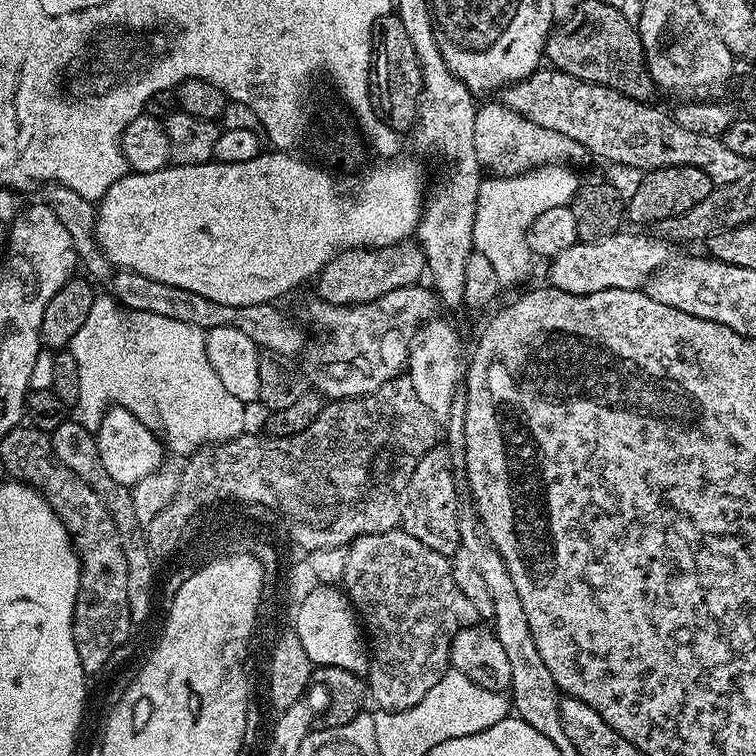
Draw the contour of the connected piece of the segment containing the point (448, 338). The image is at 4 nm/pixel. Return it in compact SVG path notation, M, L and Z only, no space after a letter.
M441 318L427 320L412 339L412 349L408 355L406 375L414 382L414 390L422 406L431 416L446 418L452 404L458 399L466 375L466 348L460 336Z

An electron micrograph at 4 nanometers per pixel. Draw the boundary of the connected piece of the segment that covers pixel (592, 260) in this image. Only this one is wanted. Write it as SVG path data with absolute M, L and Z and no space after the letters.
M621 230L615 236L602 238L596 244L577 242L570 250L562 250L562 254L551 257L548 268L547 283L558 290L566 290L566 294L598 294L598 290L630 290L643 289L648 279L660 268L669 263L669 245L665 241L652 236L631 236L627 230Z

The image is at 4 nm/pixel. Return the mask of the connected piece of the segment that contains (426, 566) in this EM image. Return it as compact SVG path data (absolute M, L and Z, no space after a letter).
M403 530L366 534L347 545L342 588L366 633L366 644L370 649L366 683L371 703L376 703L375 707L382 712L401 712L410 710L410 706L418 706L418 702L422 702L427 692L449 671L454 634L481 619L480 612L474 610L466 594L458 590L451 559L430 550L430 546L422 546L418 538Z

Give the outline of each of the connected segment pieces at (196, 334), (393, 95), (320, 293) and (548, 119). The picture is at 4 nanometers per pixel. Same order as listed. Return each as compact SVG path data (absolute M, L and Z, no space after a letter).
M186 322L173 324L88 324L84 332L100 332L100 340L92 340L89 347L102 356L100 364L107 371L97 369L93 376L81 377L80 402L78 419L85 428L95 430L109 408L125 408L130 414L138 417L142 423L164 428L163 439L167 447L176 452L191 454L205 444L223 444L241 435L244 428L244 412L246 406L226 386L222 386L218 374L214 374L214 366L210 366L210 358L206 356L205 329L190 326Z
M394 14L384 16L376 24L371 85L372 106L376 109L376 115L395 132L404 134L407 128L408 131L415 129L420 95L424 89L422 70L418 66L418 54L414 54L414 45Z
M416 242L391 244L385 248L351 248L333 258L315 277L315 295L328 304L369 304L395 288L420 284L426 272L424 250Z
M544 66L503 89L502 103L540 128L574 138L585 153L605 156L610 163L624 168L640 168L641 173L670 166L694 166L718 185L738 182L750 170L750 161L729 150L721 137L699 136L694 130L685 130L669 113L667 116L662 109L651 108L651 103L634 100L608 86L604 82L581 82Z

